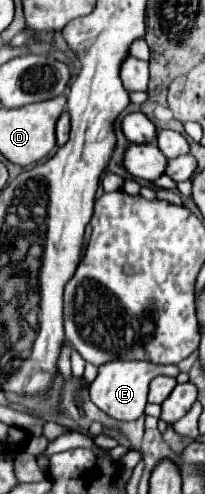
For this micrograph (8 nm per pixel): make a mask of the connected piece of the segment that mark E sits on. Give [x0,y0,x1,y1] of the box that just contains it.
[83,361,179,421]

